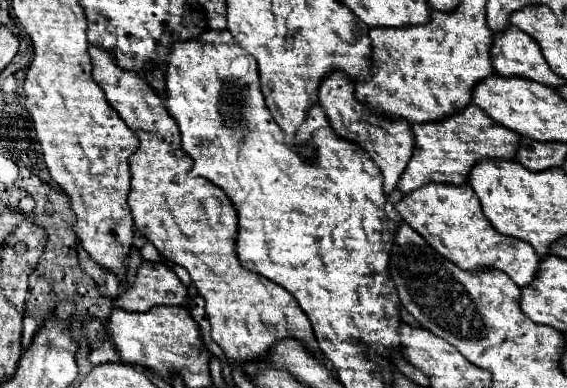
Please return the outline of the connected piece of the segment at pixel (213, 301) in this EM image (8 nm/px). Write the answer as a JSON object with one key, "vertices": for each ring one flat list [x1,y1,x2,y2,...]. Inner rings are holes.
{"vertices":[[89,45,89,55,93,63,93,79,103,89,109,105,119,113,119,117,125,121,127,127,135,131,139,137,139,149,135,155,131,155,131,193,129,193,129,207,135,219,135,227,143,237,147,237,157,251,169,259,171,263,177,263,185,267,193,279,193,285,197,287,199,295,205,299,205,313,211,323,211,337,213,341,225,351,227,361,245,365,247,361,259,359,267,349,285,337,295,337,299,341,305,341,309,349,321,357,319,345,315,341,311,323,295,297,285,291,281,285,269,281,267,277,253,273,245,269,237,259,237,235,239,235,239,217,231,203,231,199,223,193,223,189,217,189,211,181,203,177,193,177,193,159,183,151,179,141,179,127,175,125,173,117,169,117,163,99,155,93,155,89,149,87,149,83,135,71,125,71,117,65,115,55,107,53,101,47]]}

